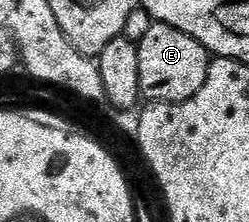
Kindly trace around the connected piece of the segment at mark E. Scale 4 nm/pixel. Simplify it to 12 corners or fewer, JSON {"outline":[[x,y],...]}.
{"outline":[[153,21],[137,43],[149,103],[194,99],[211,56],[202,43]]}

